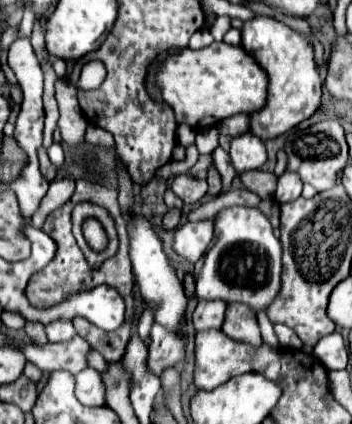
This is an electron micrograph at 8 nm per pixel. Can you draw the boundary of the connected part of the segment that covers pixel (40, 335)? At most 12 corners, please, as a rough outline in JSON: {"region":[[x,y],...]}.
{"region":[[26,322],[25,332],[33,344],[48,343],[41,323]]}

